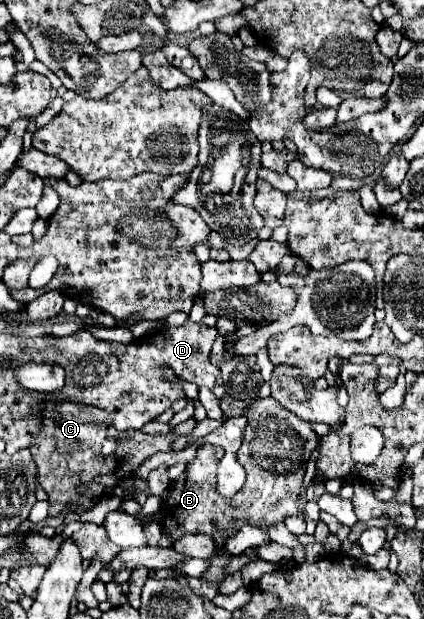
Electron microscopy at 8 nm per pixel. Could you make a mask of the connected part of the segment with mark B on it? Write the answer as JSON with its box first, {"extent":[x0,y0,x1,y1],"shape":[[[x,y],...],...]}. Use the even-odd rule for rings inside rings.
{"extent":[161,397,317,583],"shape":[[[271,397],[253,401],[253,405],[247,411],[247,419],[249,419],[249,423],[247,423],[247,429],[249,429],[247,443],[243,443],[241,451],[239,451],[239,463],[247,471],[247,481],[245,481],[243,489],[237,491],[231,499],[225,499],[215,491],[217,489],[217,485],[215,485],[215,473],[217,471],[215,469],[217,469],[217,463],[223,457],[223,449],[215,447],[215,445],[201,445],[199,451],[197,451],[195,461],[191,461],[187,465],[187,471],[171,485],[169,497],[161,505],[161,507],[165,507],[165,511],[163,511],[163,531],[173,531],[173,539],[177,539],[177,535],[181,535],[181,533],[209,533],[209,535],[213,535],[215,545],[223,555],[209,559],[211,569],[203,577],[207,581],[215,581],[215,583],[221,583],[225,579],[223,577],[223,567],[231,561],[231,555],[223,549],[225,537],[219,533],[219,529],[229,529],[229,521],[235,521],[237,525],[243,525],[249,519],[253,525],[275,525],[275,523],[283,523],[285,515],[299,515],[301,509],[297,507],[297,495],[299,495],[299,489],[301,489],[301,483],[303,483],[305,463],[307,463],[311,451],[317,447],[317,435],[313,433],[309,423],[299,421],[299,417],[295,417],[293,413],[287,413],[285,407],[275,403],[275,399],[271,399]]]}

